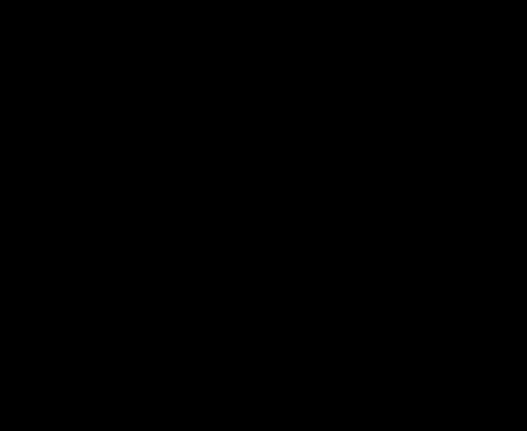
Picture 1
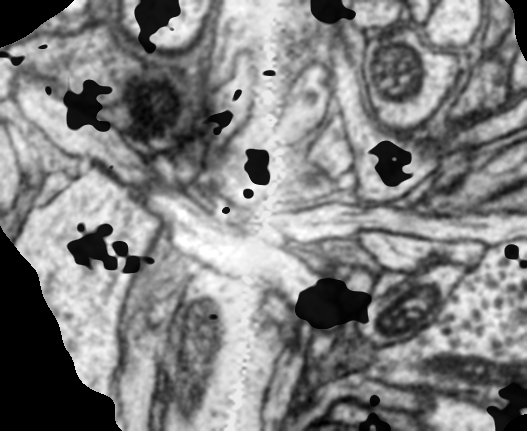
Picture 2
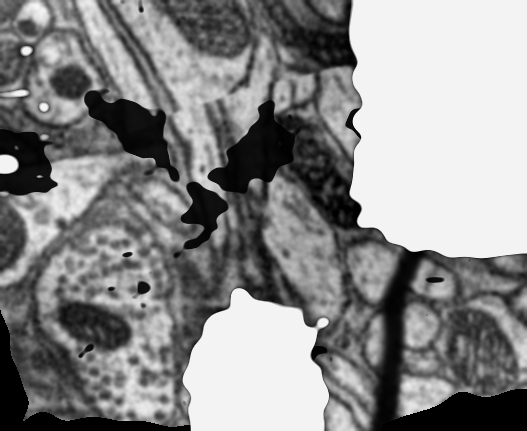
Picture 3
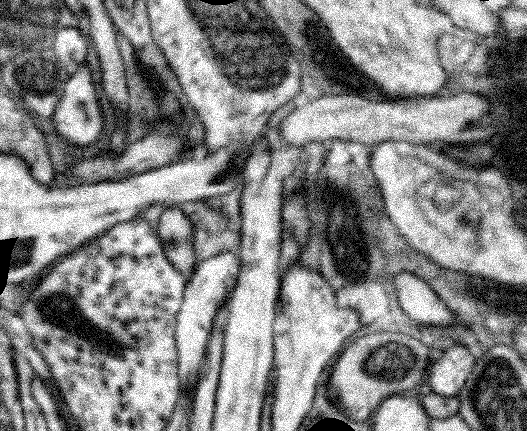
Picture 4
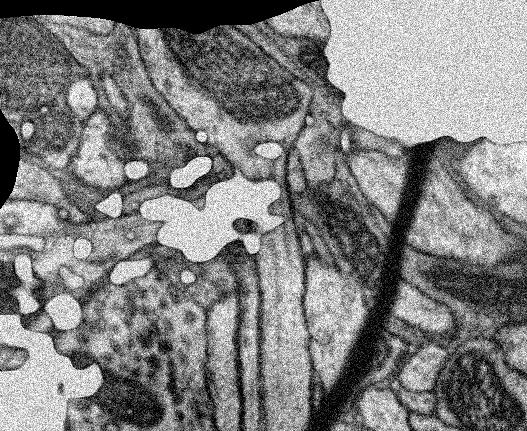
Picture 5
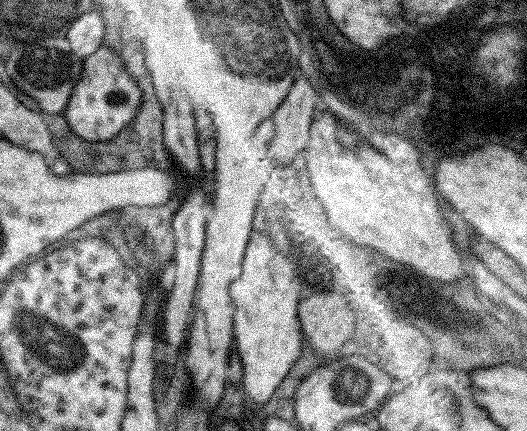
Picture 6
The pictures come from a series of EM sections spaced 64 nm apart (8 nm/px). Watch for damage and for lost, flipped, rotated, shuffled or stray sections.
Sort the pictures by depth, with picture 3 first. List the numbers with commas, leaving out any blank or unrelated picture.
3, 6, 5, 4, 2

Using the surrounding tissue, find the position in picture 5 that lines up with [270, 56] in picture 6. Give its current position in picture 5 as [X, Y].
[274, 94]

